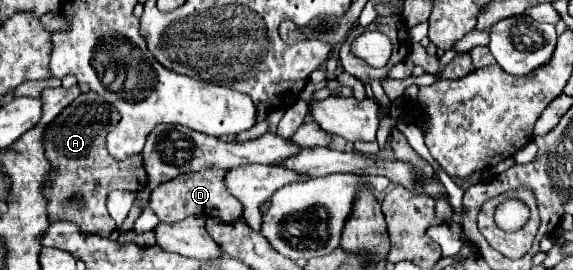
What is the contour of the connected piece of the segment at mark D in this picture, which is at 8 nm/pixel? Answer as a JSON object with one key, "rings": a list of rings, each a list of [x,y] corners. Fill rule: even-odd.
{"rings":[[[206,168],[204,172],[186,172],[184,176],[176,176],[176,180],[164,182],[150,194],[150,208],[162,222],[180,222],[188,216],[216,216],[230,224],[232,220],[242,216],[240,202],[228,194],[224,184],[222,168]]]}

